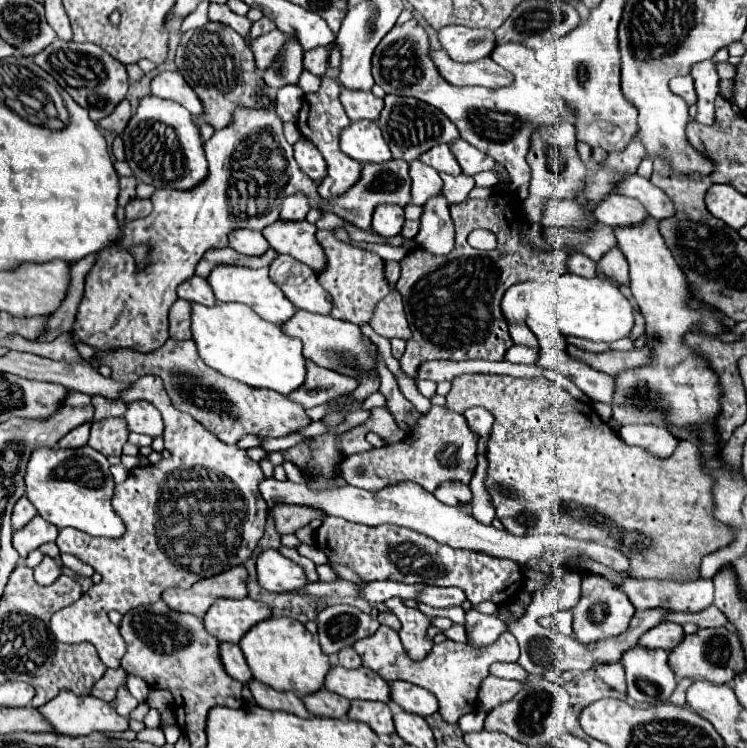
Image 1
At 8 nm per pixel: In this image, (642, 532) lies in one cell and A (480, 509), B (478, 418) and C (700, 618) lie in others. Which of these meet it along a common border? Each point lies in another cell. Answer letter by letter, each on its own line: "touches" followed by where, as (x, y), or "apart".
A: touches (486, 486)
B: touches (493, 417)
C: apart

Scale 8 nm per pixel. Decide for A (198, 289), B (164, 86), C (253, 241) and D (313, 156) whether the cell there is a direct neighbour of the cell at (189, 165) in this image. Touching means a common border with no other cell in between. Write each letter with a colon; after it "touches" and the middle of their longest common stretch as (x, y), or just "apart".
A: apart
B: touches (174, 101)
C: apart
D: apart

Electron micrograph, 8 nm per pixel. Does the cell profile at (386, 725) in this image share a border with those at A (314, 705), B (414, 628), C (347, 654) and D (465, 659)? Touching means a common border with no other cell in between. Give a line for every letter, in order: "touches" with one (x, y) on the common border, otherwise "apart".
A: touches (349, 708)
B: apart
C: apart
D: apart

